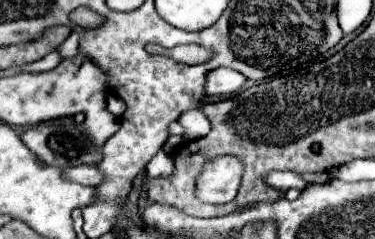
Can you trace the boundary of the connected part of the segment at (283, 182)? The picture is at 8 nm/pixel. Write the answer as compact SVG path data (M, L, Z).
M274 171L266 179L268 179L268 183L272 183L272 187L278 187L282 191L288 191L292 187L298 189L298 191L304 191L310 185L306 179L302 179L296 173L280 173L280 171Z

